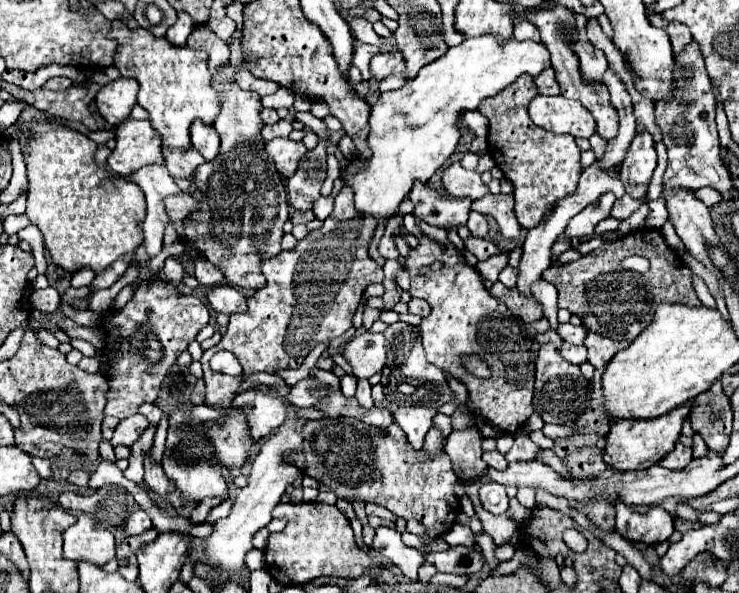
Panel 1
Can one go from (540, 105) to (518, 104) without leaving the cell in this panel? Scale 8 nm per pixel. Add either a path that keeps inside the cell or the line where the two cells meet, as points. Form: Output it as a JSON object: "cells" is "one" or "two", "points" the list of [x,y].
{"cells":"two","points":[[539,94],[528,105],[530,119],[538,127],[542,127],[542,129],[547,129],[557,134],[570,134],[575,138]]}

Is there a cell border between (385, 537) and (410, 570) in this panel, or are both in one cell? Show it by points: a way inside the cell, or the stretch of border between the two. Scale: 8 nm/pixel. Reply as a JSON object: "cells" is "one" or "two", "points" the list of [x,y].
{"cells":"one","points":[[397,552]]}

